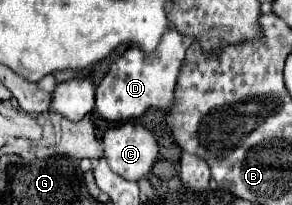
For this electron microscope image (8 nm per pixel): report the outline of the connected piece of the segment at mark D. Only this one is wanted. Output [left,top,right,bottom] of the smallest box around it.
[95,29,191,121]

